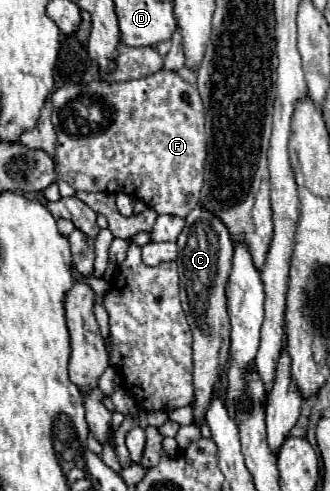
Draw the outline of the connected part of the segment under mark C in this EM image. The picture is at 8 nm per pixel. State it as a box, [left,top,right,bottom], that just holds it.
[177,207,233,427]

